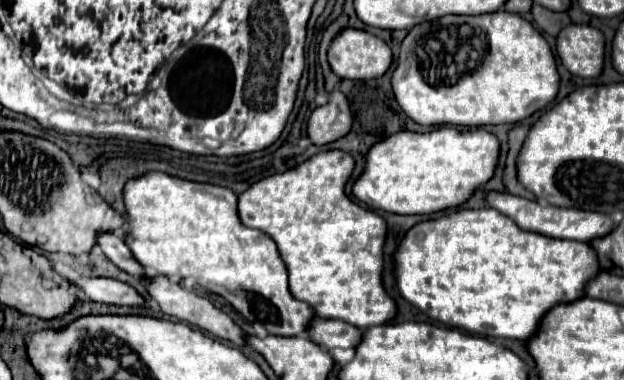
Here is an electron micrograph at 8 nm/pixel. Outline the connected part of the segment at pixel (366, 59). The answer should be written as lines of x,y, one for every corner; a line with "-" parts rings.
345,29
329,47
329,65
341,79
377,79
393,63
391,47
373,33

